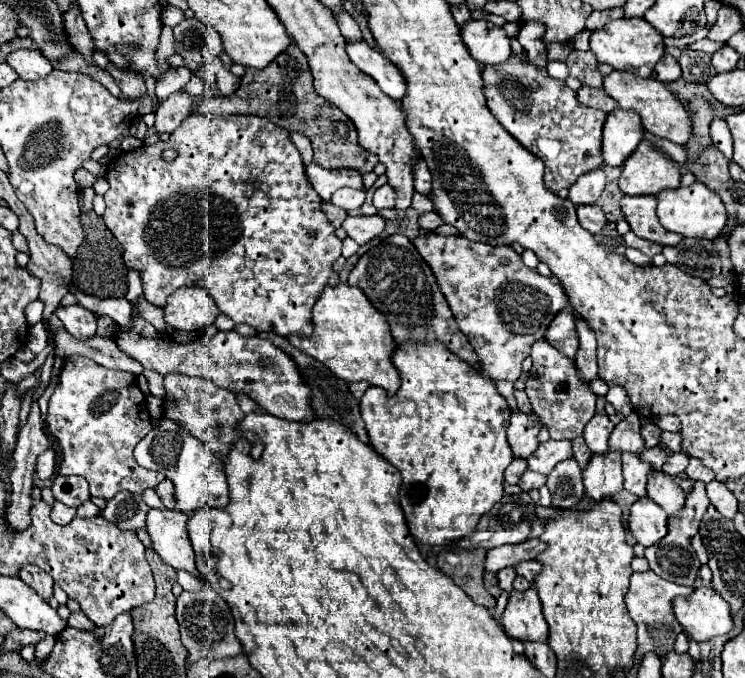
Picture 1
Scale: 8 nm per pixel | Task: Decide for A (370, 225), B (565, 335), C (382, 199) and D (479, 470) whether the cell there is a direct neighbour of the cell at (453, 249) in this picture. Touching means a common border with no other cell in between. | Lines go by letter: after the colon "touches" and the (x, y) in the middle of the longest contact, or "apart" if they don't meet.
A: apart
B: touches (552, 320)
C: apart
D: touches (486, 375)

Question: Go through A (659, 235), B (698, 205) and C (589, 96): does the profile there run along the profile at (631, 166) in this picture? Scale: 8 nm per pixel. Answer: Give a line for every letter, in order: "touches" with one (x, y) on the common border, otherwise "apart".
A: touches (640, 195)
B: touches (667, 188)
C: apart

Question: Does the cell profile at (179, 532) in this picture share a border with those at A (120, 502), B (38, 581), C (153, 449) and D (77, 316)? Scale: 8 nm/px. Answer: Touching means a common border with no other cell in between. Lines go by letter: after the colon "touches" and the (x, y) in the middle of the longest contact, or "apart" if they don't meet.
A: touches (146, 517)
B: apart
C: touches (182, 511)
D: apart

